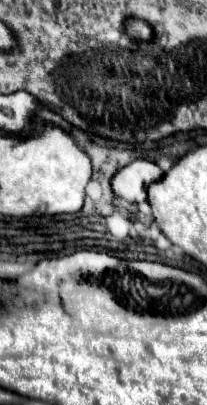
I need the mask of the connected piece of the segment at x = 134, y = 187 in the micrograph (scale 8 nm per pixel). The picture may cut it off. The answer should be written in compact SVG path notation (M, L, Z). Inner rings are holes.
M138 158L138 160L130 162L128 166L124 166L112 178L112 190L118 198L122 198L130 204L144 202L148 186L158 182L162 176L164 176L164 170L160 166L156 166L150 160Z

